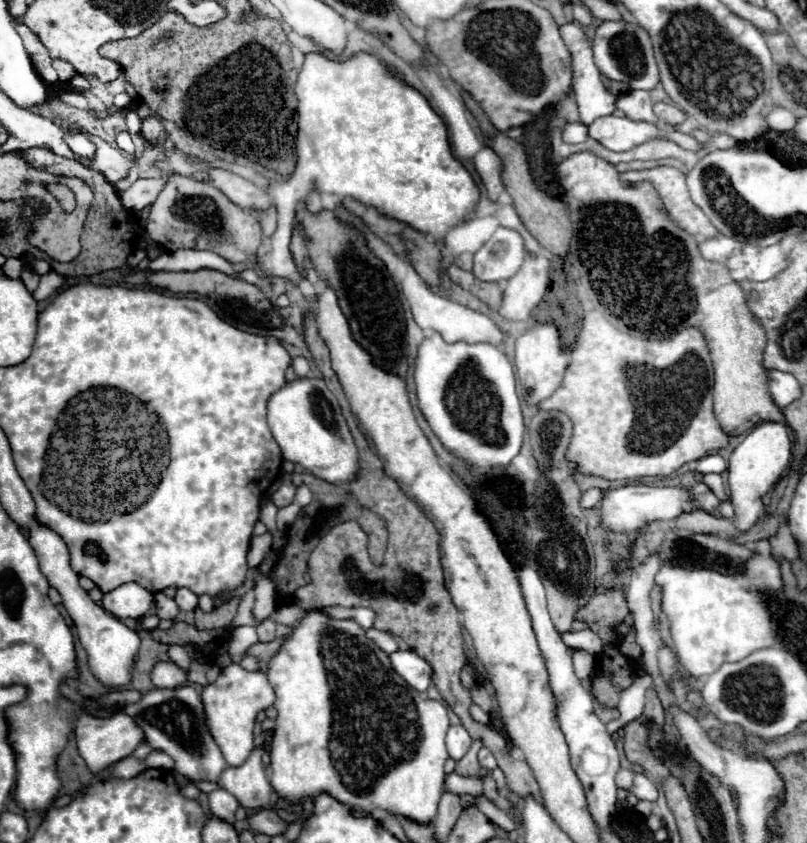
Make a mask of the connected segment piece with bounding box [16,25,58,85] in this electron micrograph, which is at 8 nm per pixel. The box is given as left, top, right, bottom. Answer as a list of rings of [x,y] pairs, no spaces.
[[[18,25],[16,29],[18,29],[18,35],[22,37],[24,47],[28,49],[28,55],[30,55],[36,71],[40,73],[40,77],[50,85],[58,85],[58,75],[52,67],[52,59],[48,55],[48,49],[40,43],[40,39],[26,25]]]

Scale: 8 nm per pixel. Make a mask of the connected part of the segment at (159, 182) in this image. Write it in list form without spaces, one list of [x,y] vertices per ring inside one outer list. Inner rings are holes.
[[[168,177],[134,181],[128,191],[120,193],[124,209],[128,209],[128,211],[142,211],[146,205],[156,201],[158,193],[166,187],[166,181],[168,181]]]

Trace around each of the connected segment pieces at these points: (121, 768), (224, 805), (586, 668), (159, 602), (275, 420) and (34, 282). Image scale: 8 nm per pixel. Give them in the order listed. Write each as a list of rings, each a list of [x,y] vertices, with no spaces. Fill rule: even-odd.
[[[130,755],[130,757],[126,757],[126,759],[122,759],[122,761],[116,763],[112,775],[122,777],[122,779],[130,779],[130,777],[136,777],[138,773],[142,773],[144,769],[146,769],[146,765],[140,759],[136,759],[136,757]]]
[[[212,791],[208,795],[208,805],[210,805],[210,811],[216,819],[234,825],[234,821],[236,821],[234,815],[238,809],[238,801],[234,795],[230,795],[228,791]]]
[[[576,651],[574,661],[576,661],[574,663],[576,665],[576,675],[580,679],[588,679],[588,675],[590,675],[590,671],[594,667],[594,657],[590,653],[586,653],[586,651]]]
[[[162,591],[154,593],[154,601],[156,601],[156,615],[160,619],[174,619],[178,613],[178,605],[174,599],[166,597]]]
[[[296,379],[294,383],[286,383],[280,391],[276,391],[268,401],[268,425],[270,431],[282,451],[284,461],[292,461],[302,465],[314,477],[326,483],[352,483],[358,477],[358,449],[354,439],[350,439],[350,429],[342,417],[340,405],[332,391],[326,387],[324,379]]]
[[[24,269],[22,275],[20,275],[20,281],[26,285],[26,289],[28,289],[30,293],[34,293],[34,289],[38,287],[38,279],[40,279],[40,275],[36,275],[36,273],[30,271],[30,269]]]

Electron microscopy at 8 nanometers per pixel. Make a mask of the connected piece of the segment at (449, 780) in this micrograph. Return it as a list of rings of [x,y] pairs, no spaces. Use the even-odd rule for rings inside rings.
[[[456,773],[446,775],[444,785],[446,785],[448,791],[452,791],[456,795],[480,797],[480,791],[482,791],[482,779],[480,777],[462,777],[462,775],[456,775]]]

